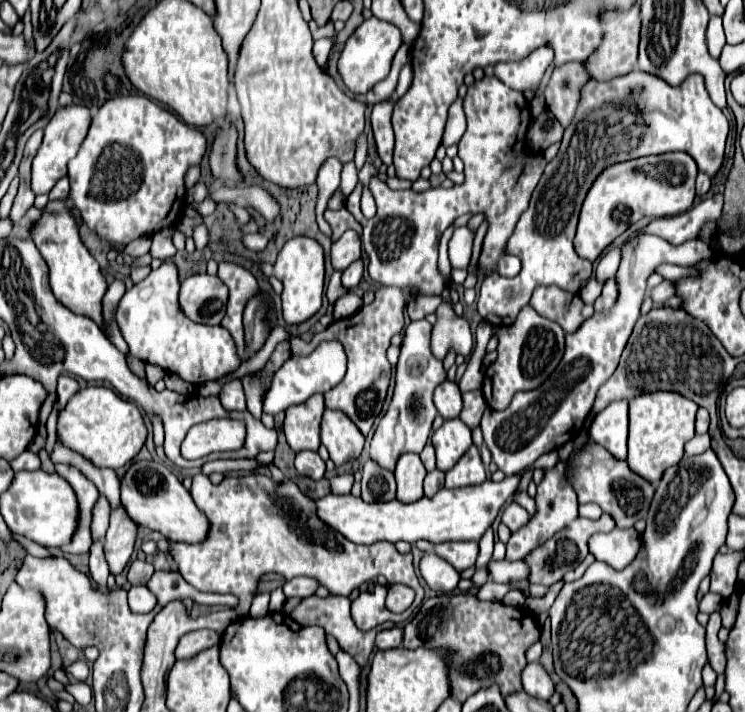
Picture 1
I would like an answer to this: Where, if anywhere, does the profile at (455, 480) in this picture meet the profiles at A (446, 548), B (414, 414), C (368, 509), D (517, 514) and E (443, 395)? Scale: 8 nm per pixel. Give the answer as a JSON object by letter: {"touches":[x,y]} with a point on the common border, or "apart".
{"A":"apart","B":"apart","C":{"touches":[464,486]},"D":"apart","E":"apart"}

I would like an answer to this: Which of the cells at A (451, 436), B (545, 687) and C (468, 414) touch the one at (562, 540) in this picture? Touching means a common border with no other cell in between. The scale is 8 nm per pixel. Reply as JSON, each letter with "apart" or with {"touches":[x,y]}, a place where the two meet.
{"A":"apart","B":"apart","C":"apart"}

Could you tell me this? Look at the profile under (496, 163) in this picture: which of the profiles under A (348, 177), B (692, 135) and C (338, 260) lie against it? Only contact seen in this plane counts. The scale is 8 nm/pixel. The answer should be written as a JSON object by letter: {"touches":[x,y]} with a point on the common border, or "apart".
{"A":{"touches":[352,190]},"B":{"touches":[529,199]},"C":{"touches":[361,243]}}

